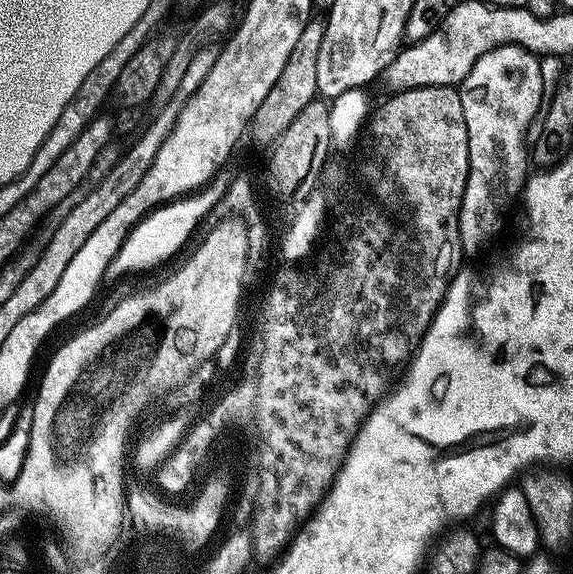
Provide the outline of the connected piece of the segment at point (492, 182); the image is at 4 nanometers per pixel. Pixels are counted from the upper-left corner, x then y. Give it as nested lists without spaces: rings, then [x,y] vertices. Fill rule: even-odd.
[[[519,45],[496,47],[468,71],[458,89],[468,127],[468,179],[458,216],[463,254],[482,249],[502,225],[502,209],[521,194],[528,176],[530,124],[543,108],[540,60]],[[527,141],[527,145],[526,145]]]

